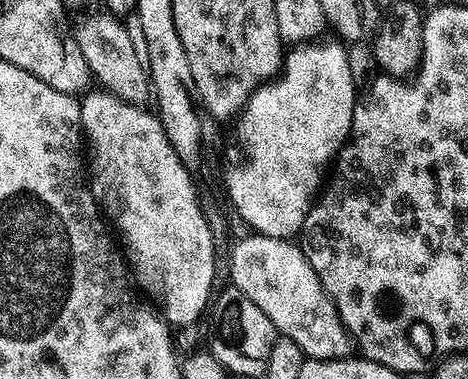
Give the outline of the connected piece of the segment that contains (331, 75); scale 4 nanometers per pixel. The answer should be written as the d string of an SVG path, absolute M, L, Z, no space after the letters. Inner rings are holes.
M322 40L295 44L291 48L294 50L285 54L284 64L277 76L259 85L250 94L233 122L234 145L226 149L226 170L222 173L226 180L226 193L235 211L242 216L243 223L251 225L255 234L264 237L294 239L301 234L302 224L310 213L312 198L323 184L322 172L326 164L328 169L342 152L342 146L350 135L356 104L354 69L346 54L347 46L341 40Z

